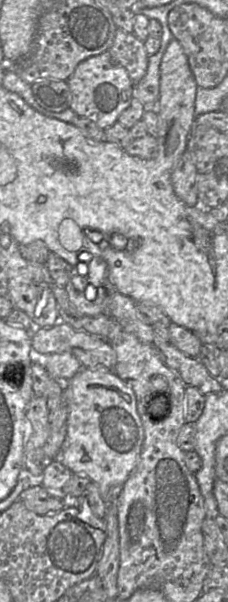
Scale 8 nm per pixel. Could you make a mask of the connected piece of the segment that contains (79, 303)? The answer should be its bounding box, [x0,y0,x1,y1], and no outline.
[65,267,108,316]

